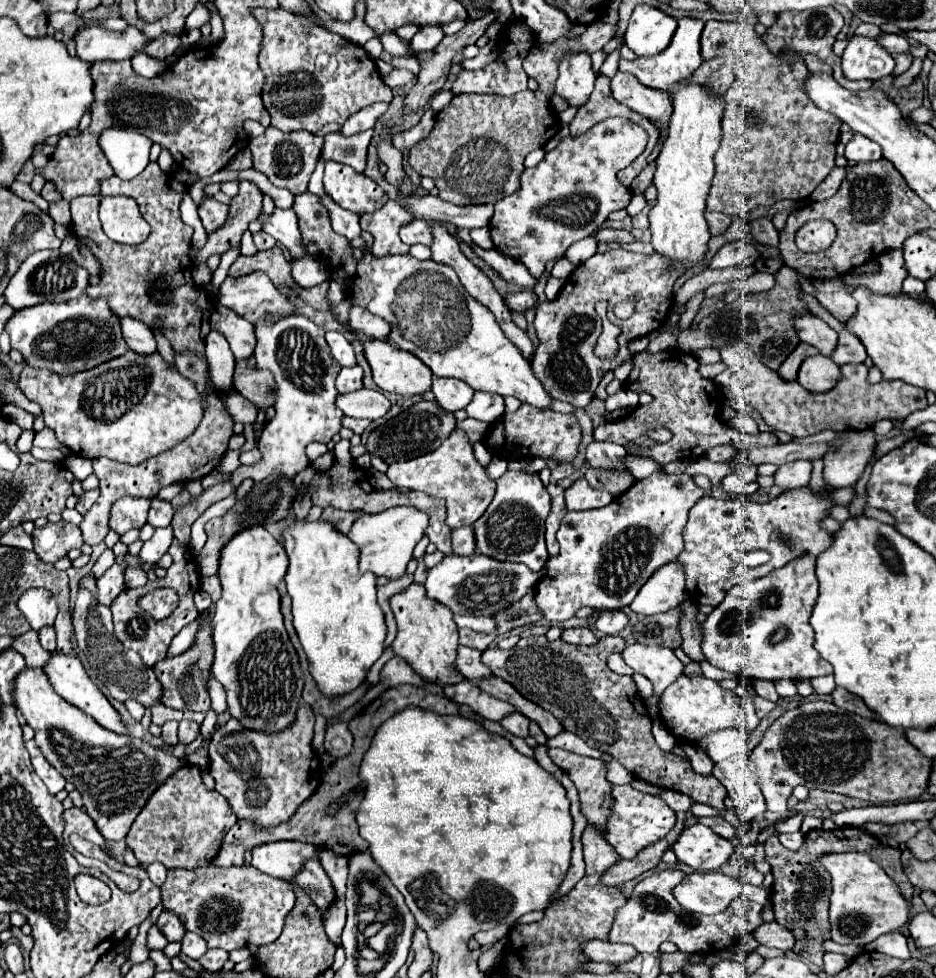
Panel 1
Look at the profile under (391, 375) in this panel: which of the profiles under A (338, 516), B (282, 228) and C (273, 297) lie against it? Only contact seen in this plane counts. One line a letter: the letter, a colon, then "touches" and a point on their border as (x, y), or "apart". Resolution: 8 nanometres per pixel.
A: apart
B: apart
C: apart

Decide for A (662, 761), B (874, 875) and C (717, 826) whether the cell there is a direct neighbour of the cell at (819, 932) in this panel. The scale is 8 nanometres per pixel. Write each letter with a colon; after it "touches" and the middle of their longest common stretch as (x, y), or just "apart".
A: apart
B: touches (831, 879)
C: apart

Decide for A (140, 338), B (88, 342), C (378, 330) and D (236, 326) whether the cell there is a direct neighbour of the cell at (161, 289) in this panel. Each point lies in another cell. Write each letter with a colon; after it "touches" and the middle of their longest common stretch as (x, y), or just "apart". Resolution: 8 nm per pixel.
A: touches (137, 319)
B: touches (105, 301)
C: apart
D: touches (209, 318)

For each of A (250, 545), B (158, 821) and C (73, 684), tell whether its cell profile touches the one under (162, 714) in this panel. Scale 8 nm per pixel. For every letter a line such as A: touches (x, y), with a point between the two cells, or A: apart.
A: apart
B: apart
C: apart

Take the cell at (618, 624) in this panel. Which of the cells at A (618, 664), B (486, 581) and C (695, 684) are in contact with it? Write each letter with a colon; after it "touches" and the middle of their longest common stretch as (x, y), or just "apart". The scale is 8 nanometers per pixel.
A: apart
B: apart
C: apart

